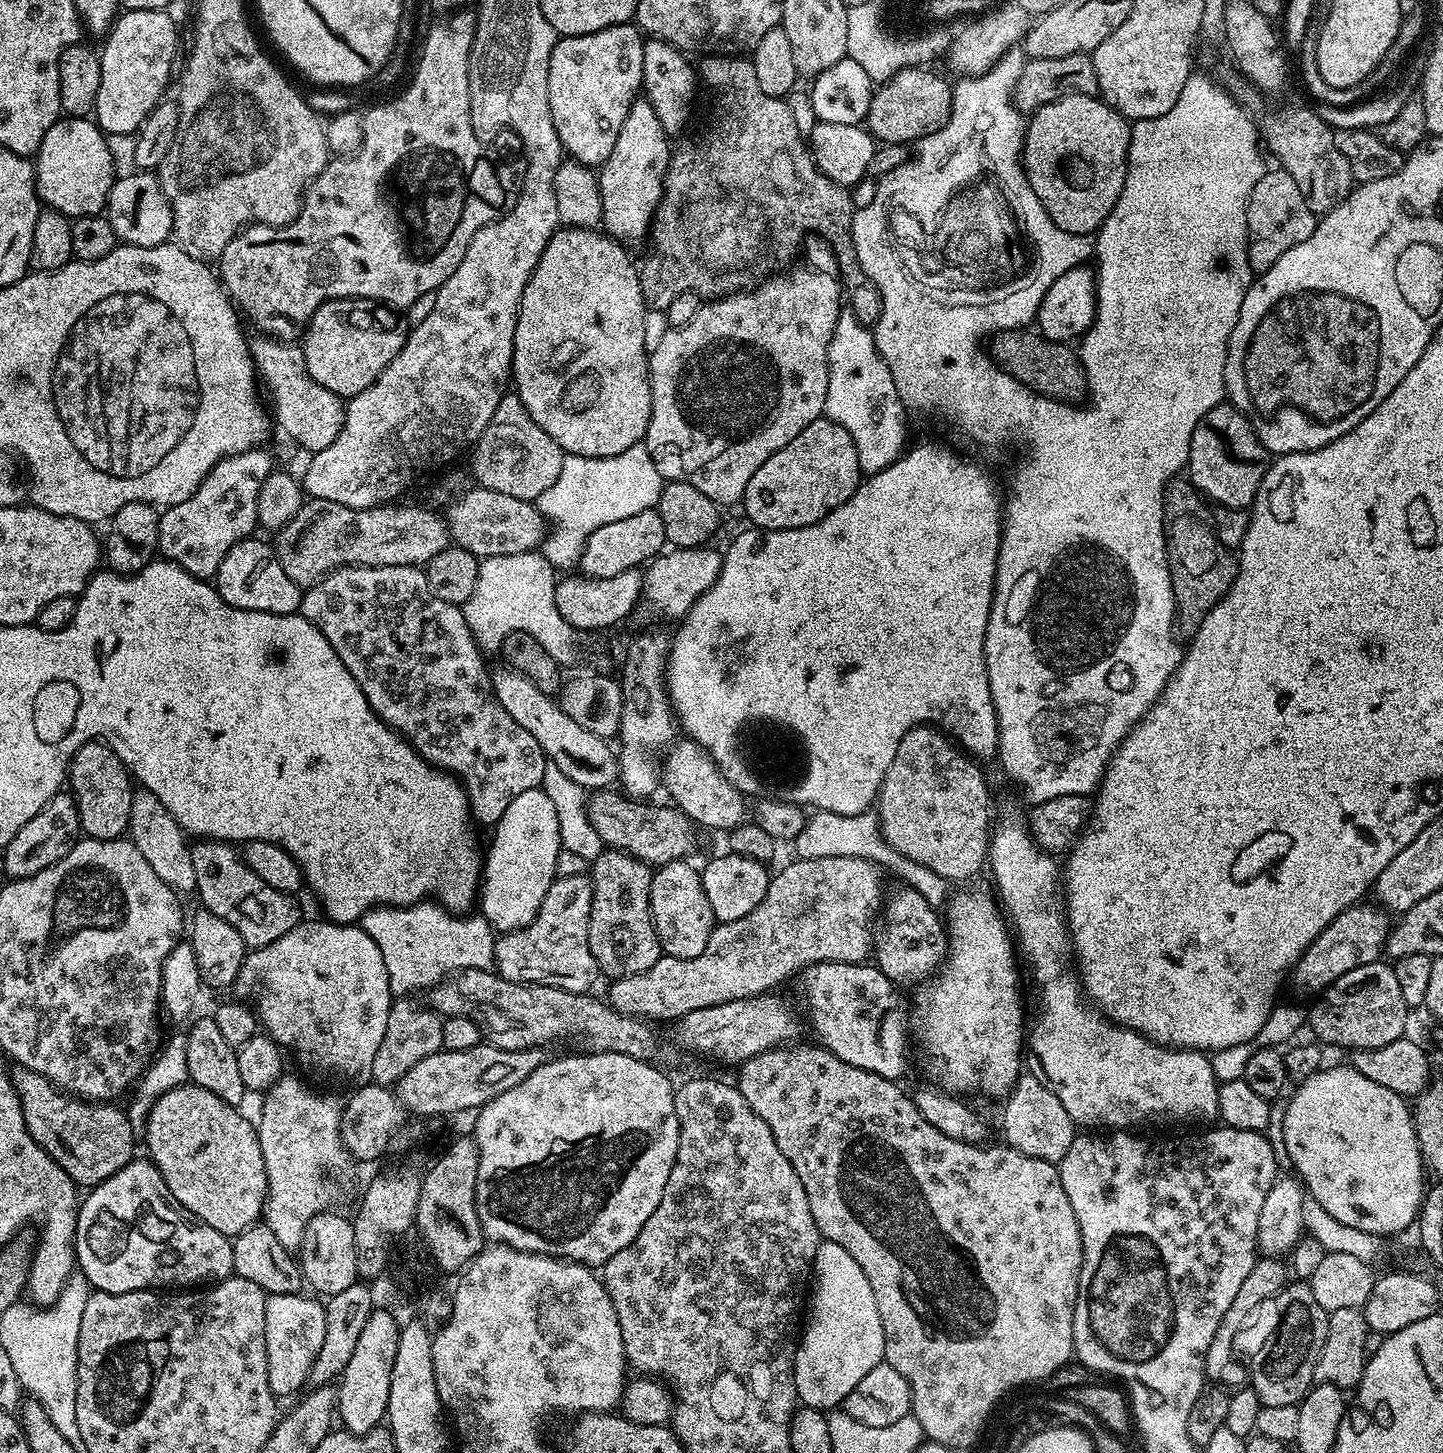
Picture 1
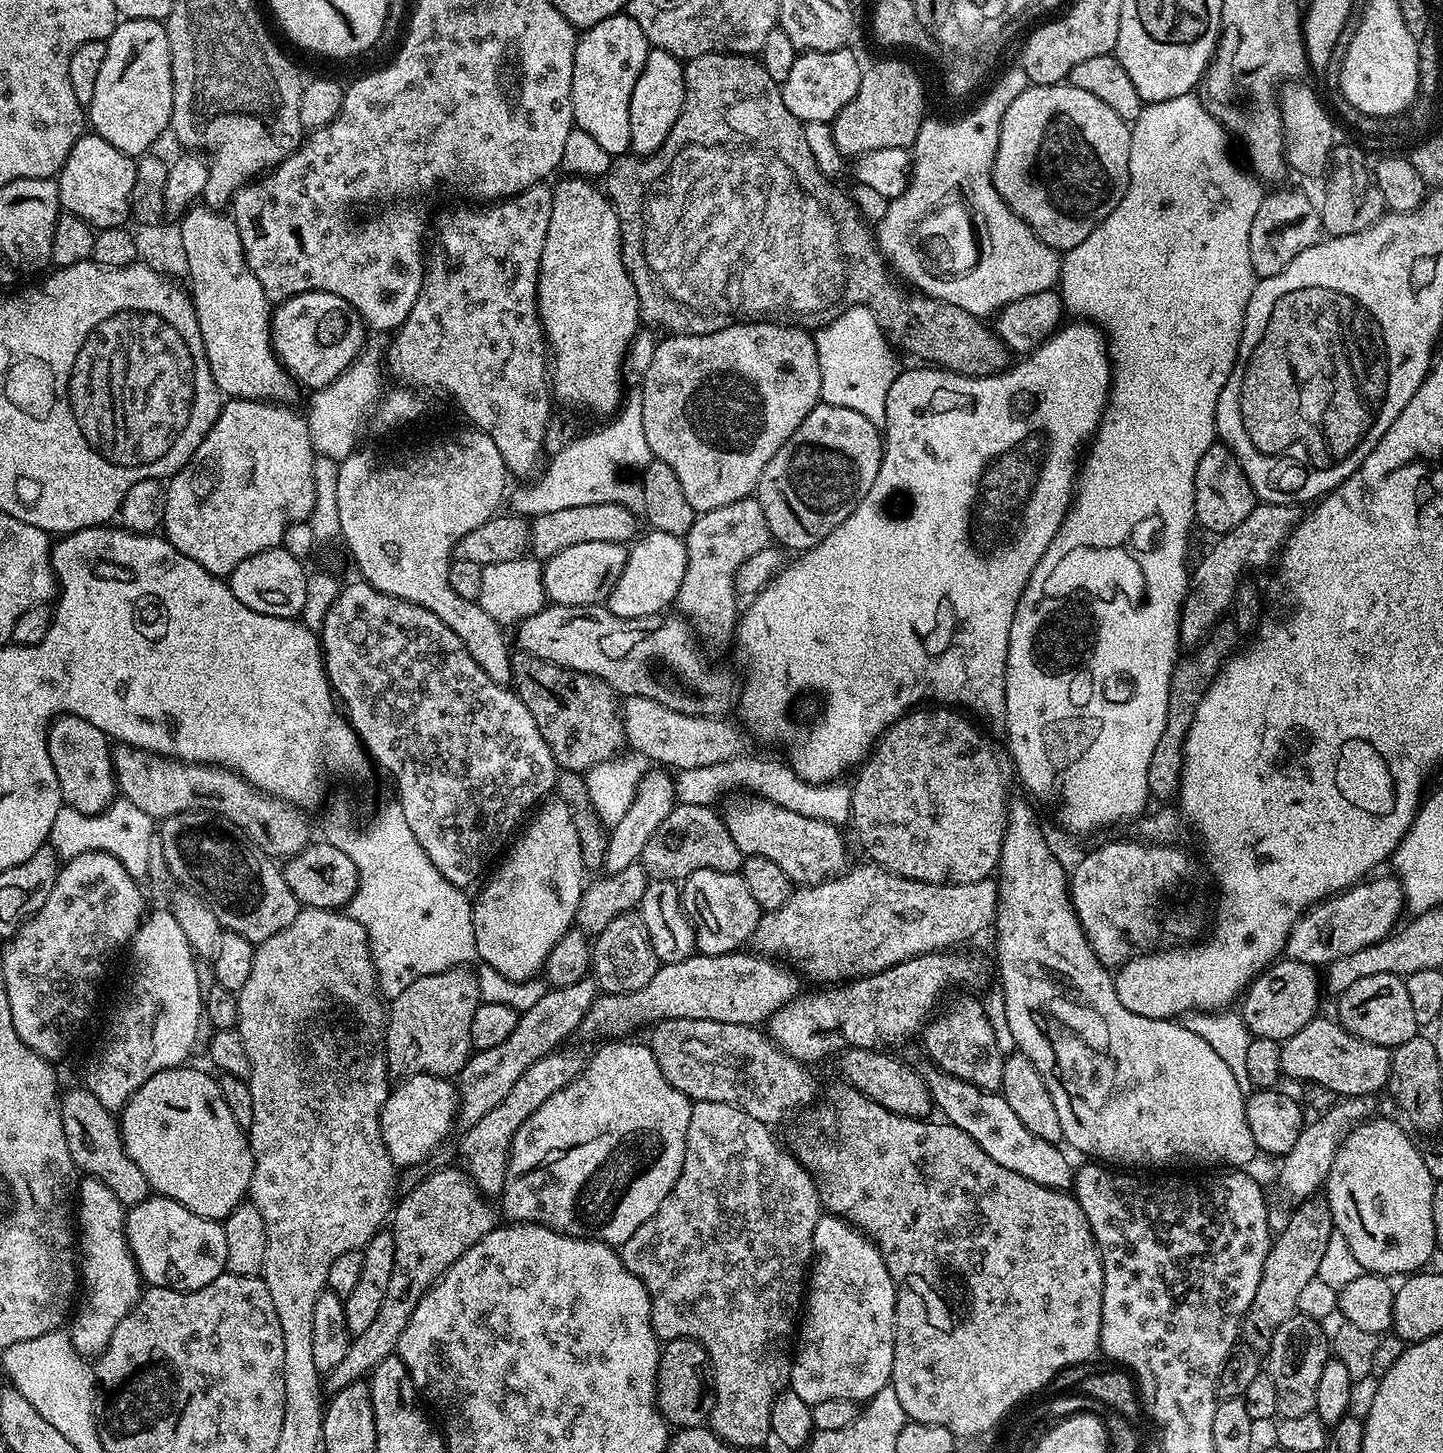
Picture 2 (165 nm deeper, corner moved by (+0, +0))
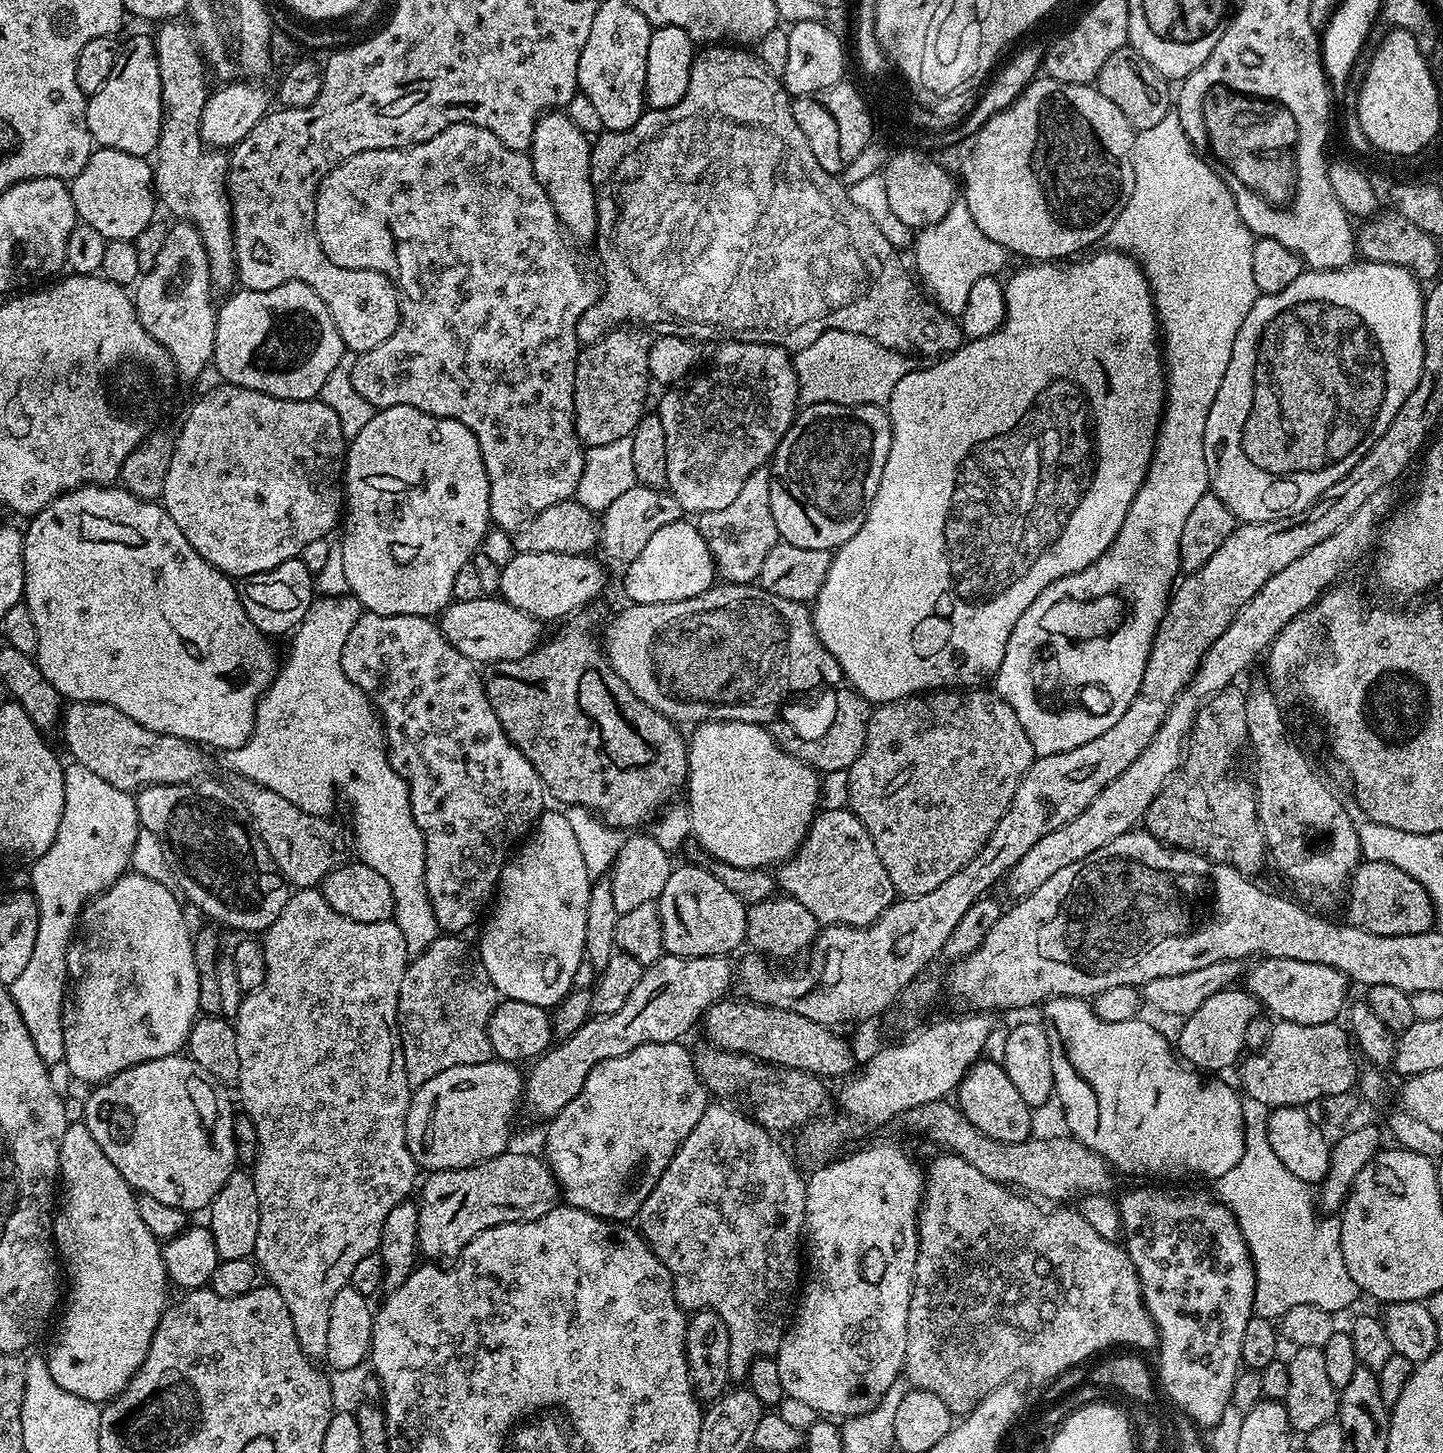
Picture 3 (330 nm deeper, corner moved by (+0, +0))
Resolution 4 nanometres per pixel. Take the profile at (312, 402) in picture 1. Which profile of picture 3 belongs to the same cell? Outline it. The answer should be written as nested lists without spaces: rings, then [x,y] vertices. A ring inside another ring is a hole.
[[[164,22],[154,32],[158,74],[162,74],[162,126],[154,153],[154,191],[159,203],[176,215],[177,221],[192,224],[206,246],[213,289],[231,289],[237,283],[236,251],[232,229],[232,201],[228,199],[228,156],[210,148],[200,137],[202,106],[210,95],[210,69],[187,23]]]

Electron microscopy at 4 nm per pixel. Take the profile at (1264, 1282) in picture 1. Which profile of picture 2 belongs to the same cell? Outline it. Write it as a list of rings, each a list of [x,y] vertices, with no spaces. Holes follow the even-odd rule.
[[[1323,1195],[1308,1196],[1293,1208],[1296,1209],[1290,1212],[1284,1229],[1273,1239],[1272,1249],[1266,1254],[1262,1278],[1247,1315],[1249,1321],[1256,1320],[1254,1347],[1260,1354],[1267,1353],[1274,1330],[1278,1330],[1286,1318],[1297,1315],[1298,1297],[1302,1295],[1306,1282],[1319,1277],[1324,1266],[1326,1246],[1334,1234],[1330,1206]]]

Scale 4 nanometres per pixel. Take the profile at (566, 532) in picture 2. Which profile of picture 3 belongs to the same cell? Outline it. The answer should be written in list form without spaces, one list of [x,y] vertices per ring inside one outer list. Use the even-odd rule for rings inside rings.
[[[635,484],[626,494],[614,498],[610,506],[598,520],[598,548],[604,551],[612,560],[617,560],[620,566],[627,566],[631,560],[642,554],[646,542],[662,526],[670,526],[670,522],[681,519],[682,513],[678,502],[672,497],[672,493],[658,488],[647,488],[641,484]]]

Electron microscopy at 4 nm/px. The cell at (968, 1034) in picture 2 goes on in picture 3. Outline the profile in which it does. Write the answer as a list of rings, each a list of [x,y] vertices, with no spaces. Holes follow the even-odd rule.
[[[992,1058],[977,1060],[962,1078],[958,1089],[959,1096],[960,1111],[971,1124],[982,1130],[982,1134],[1007,1144],[1020,1144],[1033,1135],[1033,1109],[1026,1102],[1022,1102],[1022,1094],[1018,1094],[1014,1082],[1010,1082],[1010,1074],[1006,1074],[1003,1063]]]

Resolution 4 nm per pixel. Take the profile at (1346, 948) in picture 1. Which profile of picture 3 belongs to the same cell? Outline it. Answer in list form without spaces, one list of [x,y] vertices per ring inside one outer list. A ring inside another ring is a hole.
[[[1233,986],[1224,988],[1218,994],[1212,994],[1210,998],[1206,998],[1202,1002],[1202,1006],[1198,1006],[1198,1010],[1194,1010],[1194,1014],[1190,1014],[1183,1023],[1181,1023],[1184,1025],[1180,1028],[1180,1048],[1178,1044],[1179,1055],[1183,1057],[1191,1067],[1197,1070],[1203,1070],[1208,1074],[1223,1073],[1220,1072],[1223,1068],[1230,1067],[1232,1063],[1235,1065],[1237,1061],[1241,1059],[1240,1052],[1243,1053],[1245,1051],[1244,1039],[1246,1038],[1246,1030],[1249,1029],[1250,1022],[1256,1015],[1258,1015],[1258,1001],[1251,992],[1245,990],[1243,987]]]

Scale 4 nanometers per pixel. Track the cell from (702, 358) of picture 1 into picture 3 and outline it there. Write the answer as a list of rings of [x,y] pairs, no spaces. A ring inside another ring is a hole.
[[[724,342],[720,349],[712,356],[712,365],[697,378],[692,384],[692,389],[689,392],[672,392],[676,390],[668,390],[664,397],[660,400],[660,409],[658,409],[658,415],[660,421],[662,422],[662,430],[666,433],[666,478],[668,479],[667,491],[672,493],[672,497],[678,502],[681,513],[692,514],[688,512],[693,512],[693,514],[699,514],[701,512],[709,512],[710,510],[723,510],[723,508],[728,505],[729,502],[734,502],[734,498],[740,491],[742,491],[742,482],[746,482],[746,478],[750,478],[750,474],[754,474],[754,470],[765,467],[771,461],[772,456],[776,453],[776,447],[782,442],[782,438],[786,434],[786,430],[791,426],[793,420],[796,419],[796,414],[798,411],[798,401],[800,400],[800,387],[796,381],[796,368],[794,365],[793,357],[790,355],[788,349],[779,348],[774,346],[771,342]]]

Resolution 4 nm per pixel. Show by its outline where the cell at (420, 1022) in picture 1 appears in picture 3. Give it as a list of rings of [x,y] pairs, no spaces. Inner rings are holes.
[[[441,934],[409,963],[398,994],[398,1026],[408,1083],[419,1086],[450,1066],[493,1059],[488,1023],[498,993],[477,949],[456,934]]]

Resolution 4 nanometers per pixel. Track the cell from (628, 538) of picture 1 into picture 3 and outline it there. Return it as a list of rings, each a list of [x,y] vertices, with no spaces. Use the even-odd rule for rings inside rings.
[[[516,552],[512,554],[512,557],[508,561],[502,564],[500,569],[500,586],[499,586],[499,595],[506,602],[510,602],[510,606],[518,606],[518,610],[526,610],[526,614],[531,616],[536,616],[542,622],[549,622],[548,620],[560,620],[563,621],[565,618],[563,616],[568,616],[571,612],[576,612],[579,610],[583,604],[588,604],[600,591],[604,588],[604,568],[595,560],[595,555],[585,554],[583,556],[575,556],[574,554],[554,554],[553,552],[543,552],[542,554],[534,554],[533,552]]]

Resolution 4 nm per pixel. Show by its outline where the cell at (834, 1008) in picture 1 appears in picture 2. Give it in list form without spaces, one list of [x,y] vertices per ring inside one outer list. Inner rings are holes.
[[[935,1066],[925,1067],[923,1074],[933,1105],[944,1111],[943,1119],[970,1134],[970,1138],[974,1138],[974,1142],[978,1142],[978,1146],[982,1146],[982,1150],[986,1150],[986,1154],[998,1162],[998,1166],[1006,1166],[1006,1170],[1014,1170],[1014,1174],[1022,1174],[1022,1178],[1030,1178],[1032,1182],[1047,1188],[1068,1190],[1073,1187],[1074,1164],[1064,1157],[1065,1149],[1059,1143],[1038,1138],[1038,1134],[1030,1134],[1003,1094],[999,1091],[987,1092]]]

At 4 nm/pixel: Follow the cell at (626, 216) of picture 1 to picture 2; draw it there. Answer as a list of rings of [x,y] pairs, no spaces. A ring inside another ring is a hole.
[[[649,47],[646,66],[634,82],[634,94],[630,94],[630,142],[631,151],[637,157],[649,156],[666,142],[678,114],[684,105],[684,64],[674,54],[661,48]]]

